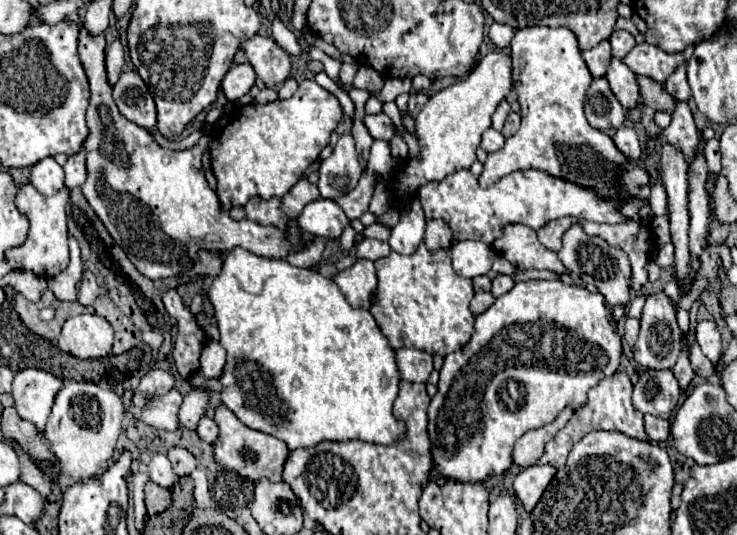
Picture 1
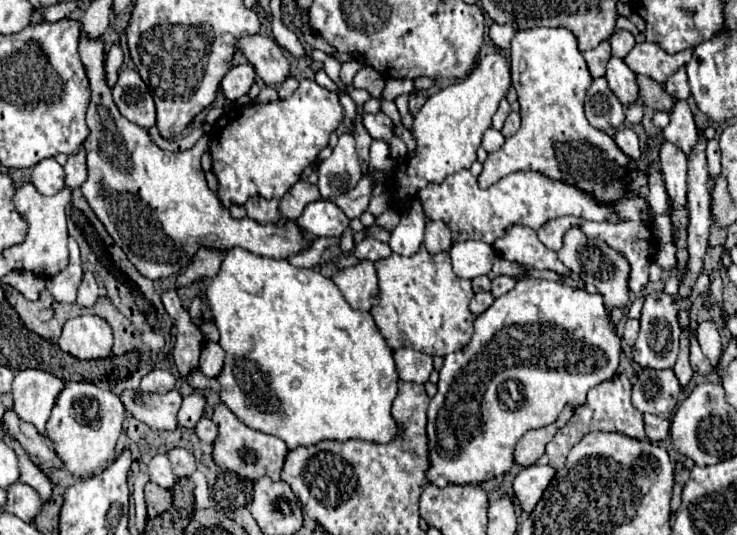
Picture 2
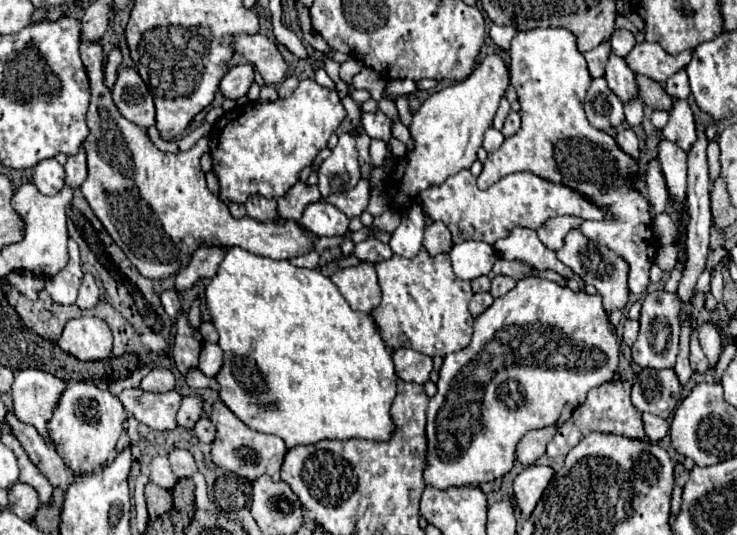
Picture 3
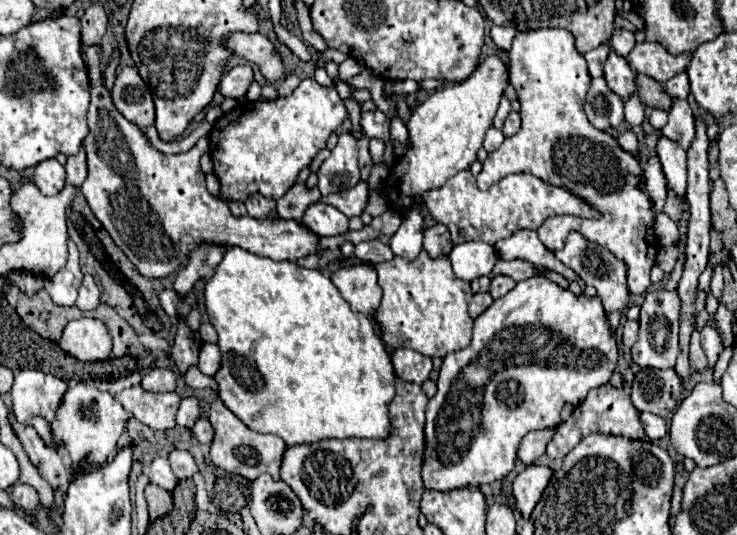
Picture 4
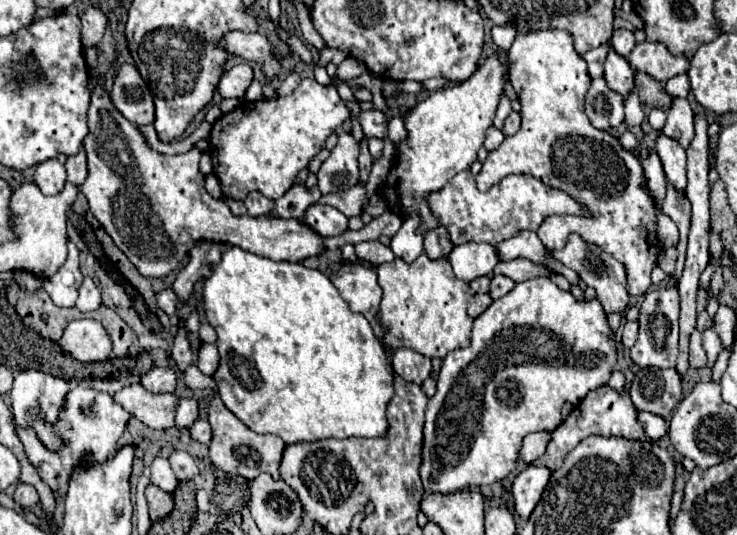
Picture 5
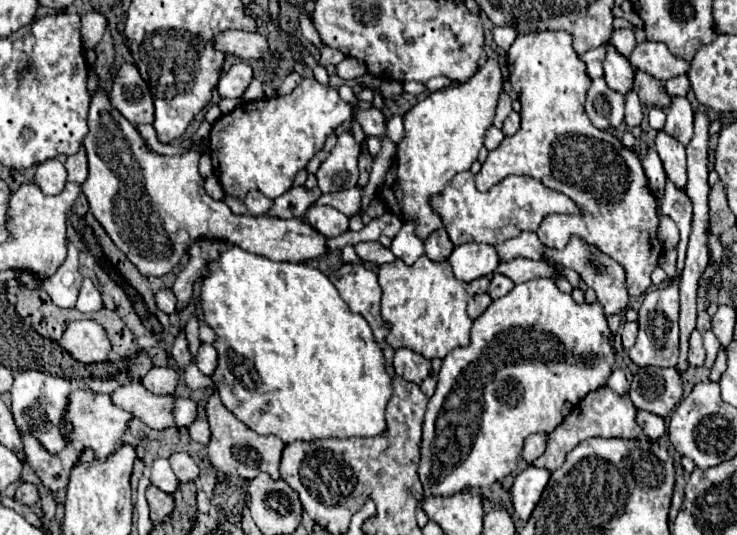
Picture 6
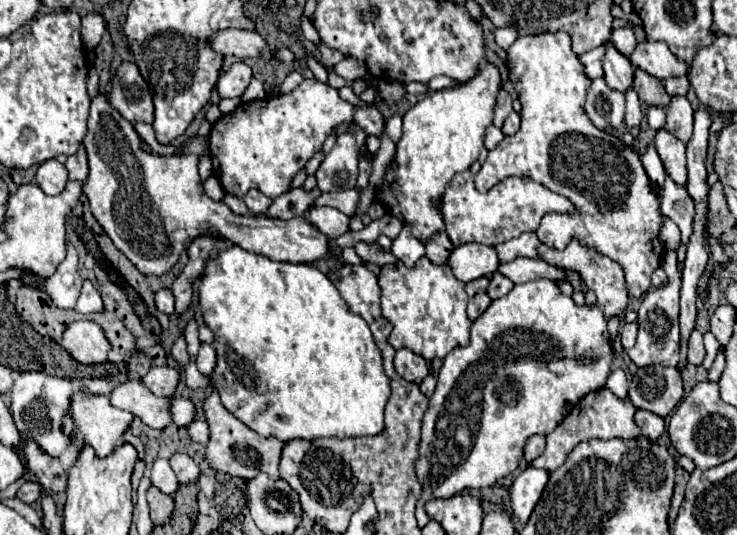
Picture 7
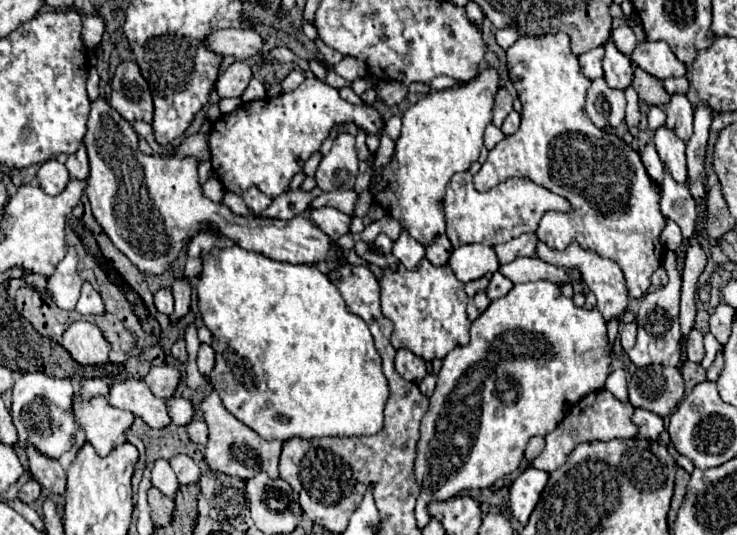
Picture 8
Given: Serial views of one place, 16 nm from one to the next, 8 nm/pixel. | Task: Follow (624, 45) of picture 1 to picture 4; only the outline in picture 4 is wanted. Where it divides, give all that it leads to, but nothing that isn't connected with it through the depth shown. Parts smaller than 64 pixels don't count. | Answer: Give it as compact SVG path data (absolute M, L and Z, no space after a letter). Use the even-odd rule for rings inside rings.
M614 30L610 38L610 46L618 56L628 56L628 52L634 48L634 34L630 30Z

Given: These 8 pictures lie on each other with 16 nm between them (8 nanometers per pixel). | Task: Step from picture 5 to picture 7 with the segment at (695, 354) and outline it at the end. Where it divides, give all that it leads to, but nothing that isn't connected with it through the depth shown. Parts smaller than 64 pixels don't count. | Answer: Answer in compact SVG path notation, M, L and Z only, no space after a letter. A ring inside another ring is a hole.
M694 330L690 334L690 340L688 340L688 362L694 364L694 366L702 366L704 362L704 346L702 346L702 334L698 330Z

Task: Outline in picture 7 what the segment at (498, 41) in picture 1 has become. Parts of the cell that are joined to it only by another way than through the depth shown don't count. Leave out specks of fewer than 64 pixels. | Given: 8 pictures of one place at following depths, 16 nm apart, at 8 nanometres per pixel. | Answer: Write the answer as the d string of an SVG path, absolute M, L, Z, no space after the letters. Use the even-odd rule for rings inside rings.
M496 28L494 30L494 38L496 38L496 44L500 46L500 48L504 48L504 50L508 50L510 46L512 46L512 42L516 40L516 36L518 36L518 32L514 30L514 28Z

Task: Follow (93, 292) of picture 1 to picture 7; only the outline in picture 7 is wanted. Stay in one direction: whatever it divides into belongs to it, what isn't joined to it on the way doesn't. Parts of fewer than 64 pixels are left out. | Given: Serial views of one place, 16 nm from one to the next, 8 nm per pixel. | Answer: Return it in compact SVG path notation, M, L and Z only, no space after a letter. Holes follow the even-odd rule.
M84 280L82 290L80 290L80 298L78 298L78 304L76 304L76 310L82 312L82 314L88 314L88 312L100 312L102 308L104 308L104 304L102 304L100 292L92 286L90 280Z

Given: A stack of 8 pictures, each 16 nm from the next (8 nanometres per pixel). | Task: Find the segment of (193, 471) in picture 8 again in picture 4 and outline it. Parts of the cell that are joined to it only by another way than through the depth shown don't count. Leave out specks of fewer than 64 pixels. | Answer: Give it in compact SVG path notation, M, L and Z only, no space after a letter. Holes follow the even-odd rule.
M172 450L170 456L168 456L168 460L170 460L170 464L172 464L172 472L174 472L180 480L192 478L192 476L198 472L192 454L186 452L186 450Z

